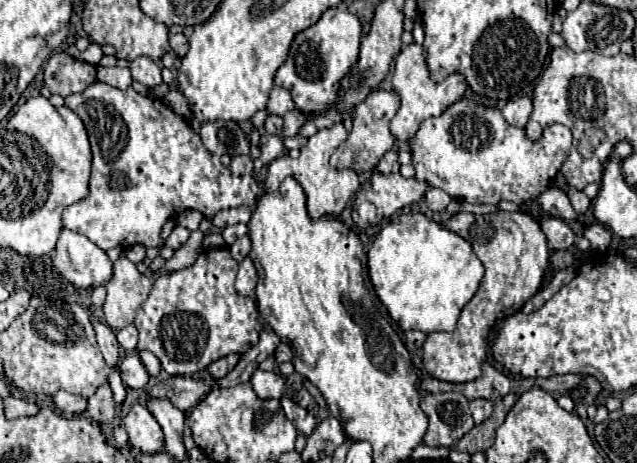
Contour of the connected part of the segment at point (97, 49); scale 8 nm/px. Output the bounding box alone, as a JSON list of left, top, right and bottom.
[81,43,103,65]

